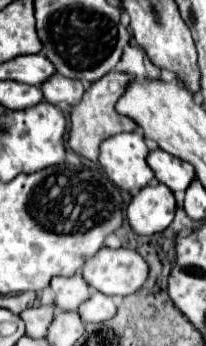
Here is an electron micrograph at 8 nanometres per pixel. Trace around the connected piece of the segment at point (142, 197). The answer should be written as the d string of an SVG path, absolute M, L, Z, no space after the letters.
M157 182L141 188L133 194L131 204L127 206L127 220L137 234L157 234L163 232L175 216L175 196L173 192Z

